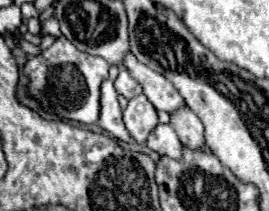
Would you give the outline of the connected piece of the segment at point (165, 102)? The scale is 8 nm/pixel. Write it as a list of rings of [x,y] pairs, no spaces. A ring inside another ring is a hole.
[[[132,53],[126,55],[124,67],[126,67],[126,69],[130,71],[130,75],[142,85],[144,95],[148,97],[148,101],[150,101],[158,111],[176,113],[176,109],[186,107],[186,101],[180,97],[178,89],[176,89],[164,75],[160,75],[160,73],[152,71],[150,67],[138,63]]]

